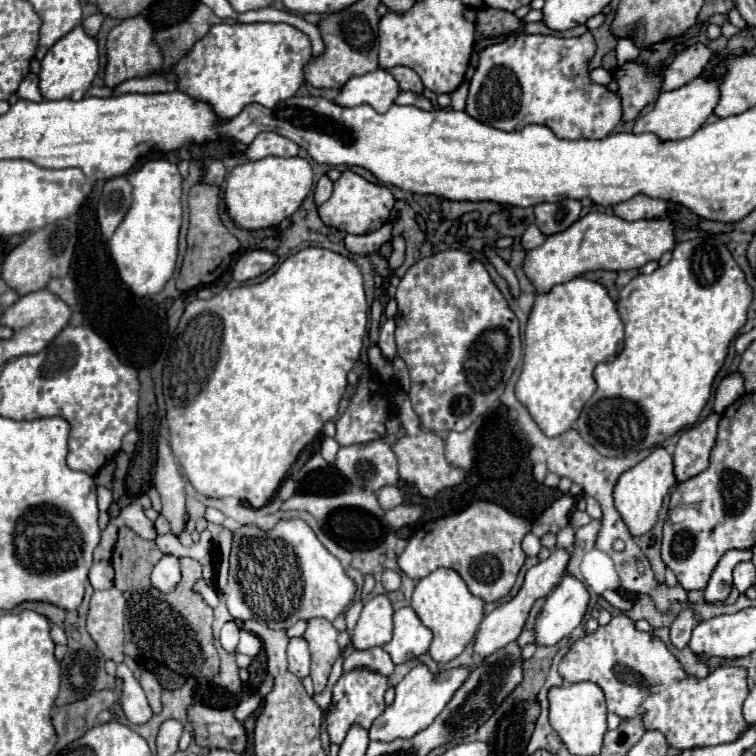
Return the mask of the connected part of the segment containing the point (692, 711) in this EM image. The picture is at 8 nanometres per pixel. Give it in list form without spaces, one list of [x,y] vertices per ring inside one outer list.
[[[626,614],[614,616],[610,624],[600,626],[594,634],[586,634],[584,638],[576,640],[570,646],[568,654],[562,658],[558,670],[560,676],[568,682],[588,680],[598,684],[606,696],[608,710],[616,712],[620,718],[632,718],[642,712],[658,716],[658,720],[644,720],[644,724],[648,730],[660,730],[666,736],[668,744],[674,748],[702,748],[734,742],[738,734],[746,728],[746,722],[742,718],[742,704],[748,696],[744,668],[720,666],[704,680],[696,680],[680,668],[676,656],[658,636],[654,636],[652,632],[638,632],[634,628],[634,622]]]

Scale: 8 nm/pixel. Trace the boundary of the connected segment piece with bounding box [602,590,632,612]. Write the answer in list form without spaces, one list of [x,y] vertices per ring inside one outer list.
[[[610,590],[610,592],[604,592],[602,594],[602,598],[606,598],[614,608],[618,608],[620,612],[626,612],[626,610],[630,610],[632,608],[632,602],[630,600],[626,600],[624,596],[620,596],[618,592],[614,592],[614,590]]]

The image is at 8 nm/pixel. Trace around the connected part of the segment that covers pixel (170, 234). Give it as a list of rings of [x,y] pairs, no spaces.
[[[148,160],[128,174],[134,186],[134,204],[110,238],[110,256],[118,268],[120,280],[136,296],[154,296],[162,292],[172,278],[178,260],[178,230],[182,218],[182,178],[176,164],[168,160]]]

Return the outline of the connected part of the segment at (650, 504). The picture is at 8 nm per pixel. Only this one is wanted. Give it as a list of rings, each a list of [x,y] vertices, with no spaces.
[[[656,446],[650,456],[646,456],[642,462],[638,462],[618,478],[618,484],[614,488],[614,504],[632,536],[642,536],[656,524],[662,500],[674,484],[676,480],[672,474],[672,456],[662,446]]]

